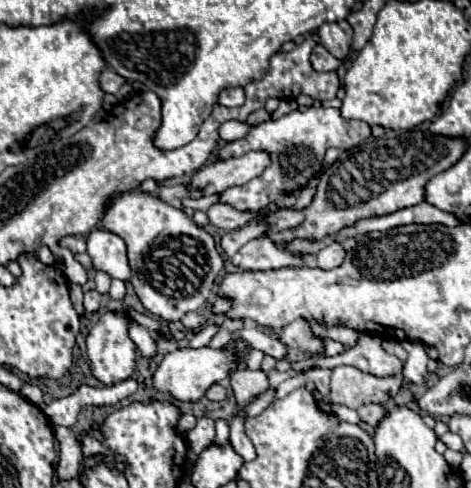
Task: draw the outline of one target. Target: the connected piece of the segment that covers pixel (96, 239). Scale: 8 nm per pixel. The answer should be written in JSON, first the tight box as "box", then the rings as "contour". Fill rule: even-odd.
{"box":[87,228,131,282],"contour":[[[103,228],[93,230],[87,236],[87,254],[93,260],[93,268],[97,272],[109,274],[109,278],[117,278],[123,282],[131,280],[131,270],[127,262],[125,242]]]}

